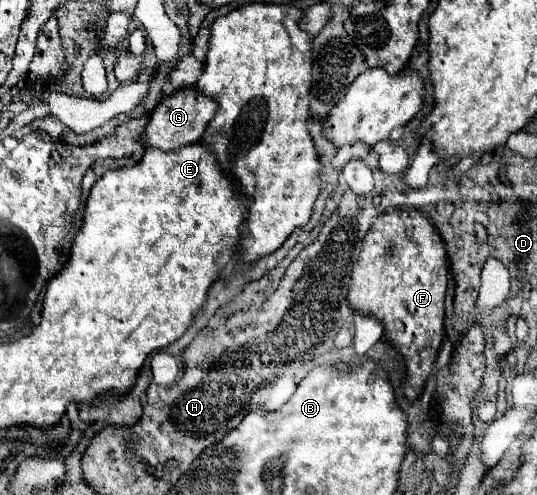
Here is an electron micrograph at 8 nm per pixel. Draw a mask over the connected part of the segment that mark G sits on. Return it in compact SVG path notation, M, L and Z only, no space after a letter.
M180 89L180 91L164 97L156 105L156 109L152 111L150 121L144 127L138 141L144 147L156 147L162 151L172 151L172 149L196 143L202 137L208 121L214 117L214 113L216 113L216 103L210 97L204 97L198 91L194 93L194 89Z

